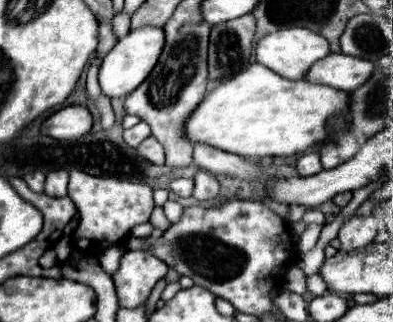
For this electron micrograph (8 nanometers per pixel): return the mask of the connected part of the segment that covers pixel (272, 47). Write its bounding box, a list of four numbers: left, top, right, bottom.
[256,26,330,80]

